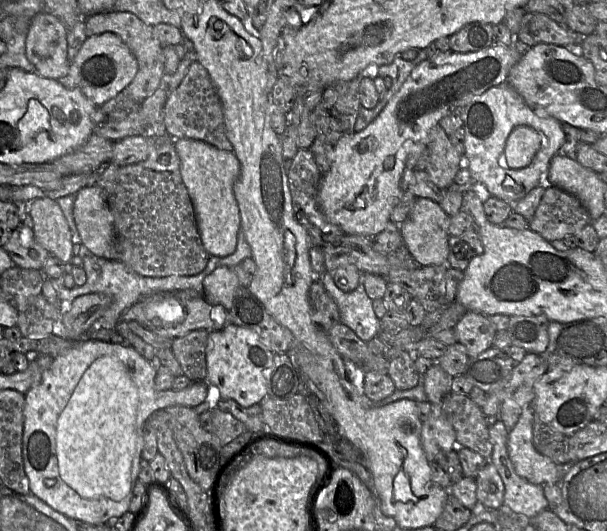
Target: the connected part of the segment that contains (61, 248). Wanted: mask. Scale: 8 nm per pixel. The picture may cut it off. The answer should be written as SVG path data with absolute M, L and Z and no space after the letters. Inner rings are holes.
M37 198L29 203L28 213L33 220L35 241L69 266L73 257L71 233L57 201Z

